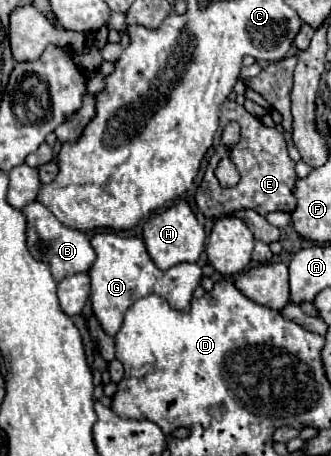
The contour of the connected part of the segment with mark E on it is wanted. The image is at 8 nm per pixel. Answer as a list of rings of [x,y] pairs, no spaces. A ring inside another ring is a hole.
[[[225,101],[221,105],[221,123],[219,123],[219,131],[215,135],[213,155],[209,159],[207,171],[213,171],[217,161],[225,155],[229,155],[231,161],[237,165],[241,179],[235,187],[221,189],[221,185],[215,177],[205,177],[199,191],[197,191],[197,207],[199,207],[201,213],[205,213],[207,217],[221,217],[223,213],[235,211],[235,205],[237,205],[237,209],[253,209],[253,211],[257,211],[259,215],[265,217],[271,211],[291,213],[295,209],[293,187],[295,187],[297,175],[295,175],[295,163],[287,155],[285,137],[277,129],[271,129],[271,127],[263,125],[255,115],[247,113],[245,107],[237,105],[235,101]],[[229,121],[237,121],[241,125],[241,139],[227,153],[227,149],[221,145],[221,131]]]

